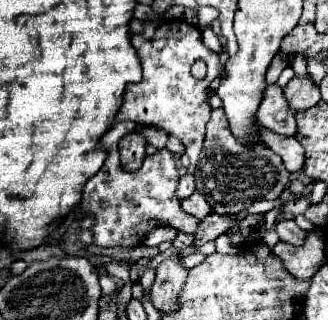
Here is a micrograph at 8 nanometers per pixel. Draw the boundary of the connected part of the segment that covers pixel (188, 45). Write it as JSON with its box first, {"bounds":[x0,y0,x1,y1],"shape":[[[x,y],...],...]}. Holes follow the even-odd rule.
{"bounds":[116,19,222,163],"shape":[[[172,19],[160,23],[154,41],[148,41],[142,35],[134,35],[132,45],[138,51],[144,69],[144,79],[140,83],[127,85],[124,105],[116,121],[132,119],[138,125],[164,129],[166,133],[182,139],[182,143],[186,145],[186,155],[190,157],[192,163],[198,163],[206,137],[206,123],[210,121],[212,113],[212,107],[208,103],[210,99],[208,85],[222,71],[218,53],[214,53],[202,43],[202,31],[198,29],[198,25],[186,23],[184,19]],[[198,59],[208,65],[208,75],[202,81],[194,79],[190,73],[194,61]]]}

